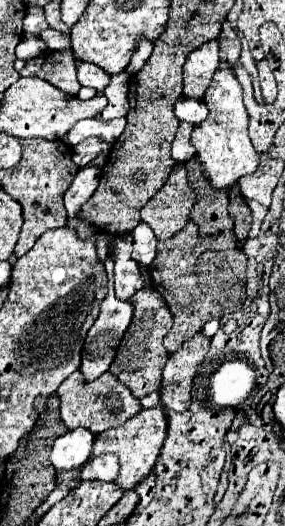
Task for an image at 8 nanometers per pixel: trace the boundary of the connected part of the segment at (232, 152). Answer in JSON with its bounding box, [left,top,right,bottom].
[193,62,259,188]

